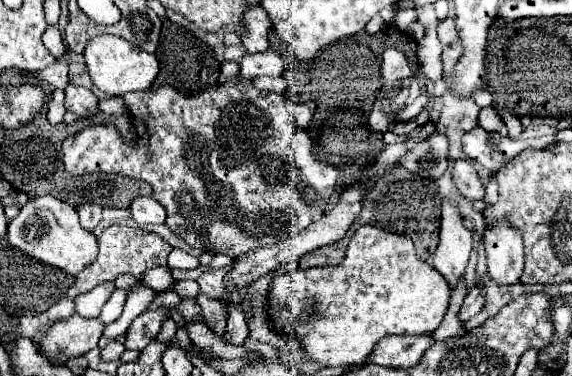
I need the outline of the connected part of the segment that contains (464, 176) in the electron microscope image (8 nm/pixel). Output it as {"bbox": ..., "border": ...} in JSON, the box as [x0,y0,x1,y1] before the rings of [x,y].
{"bbox":[453,160,485,200],"border":[[[465,160],[455,162],[453,182],[467,200],[485,200],[485,186],[471,162],[465,162]]]}

